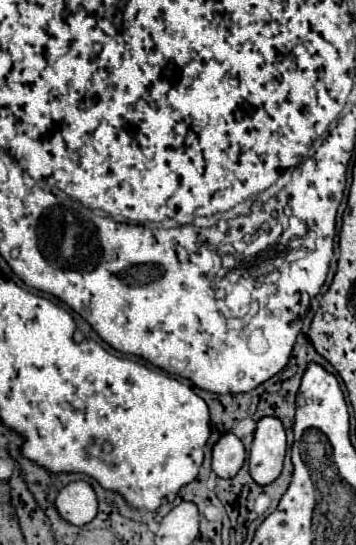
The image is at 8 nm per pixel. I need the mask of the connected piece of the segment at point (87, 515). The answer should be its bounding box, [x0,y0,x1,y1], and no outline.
[56,481,98,525]

